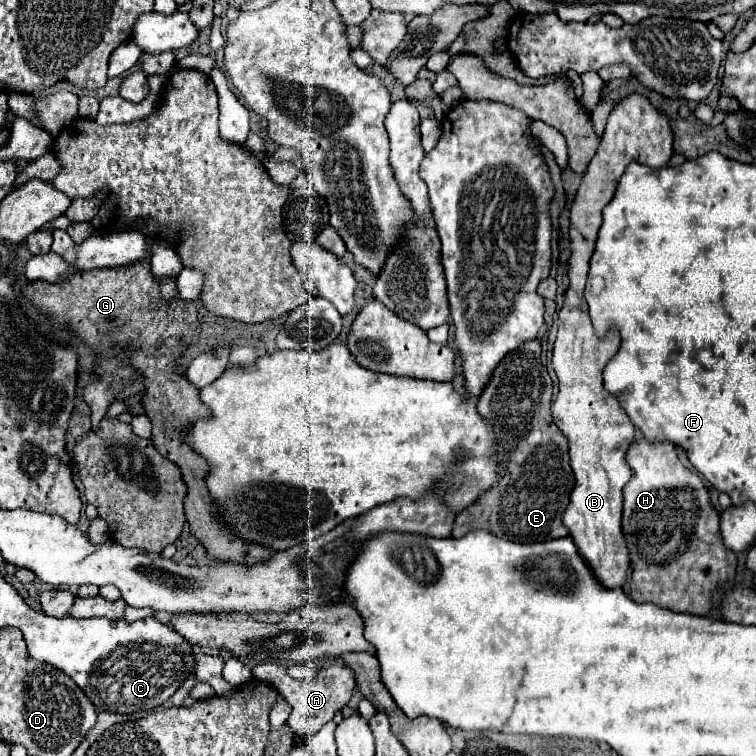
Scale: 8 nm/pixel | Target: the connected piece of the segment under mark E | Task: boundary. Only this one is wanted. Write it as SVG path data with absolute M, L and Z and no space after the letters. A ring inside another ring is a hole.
M538 339L526 341L516 351L510 351L502 363L494 369L490 377L490 385L484 387L482 395L478 397L478 411L486 419L492 421L496 439L498 439L498 465L500 465L500 483L480 495L480 499L468 507L466 511L458 513L454 519L452 537L462 537L472 529L486 529L494 535L500 535L510 541L518 543L534 543L534 541L552 541L568 535L568 529L562 523L562 513L568 507L570 493L574 487L574 473L568 463L568 441L562 431L554 425L550 415L552 403L552 379L542 365L542 347Z

